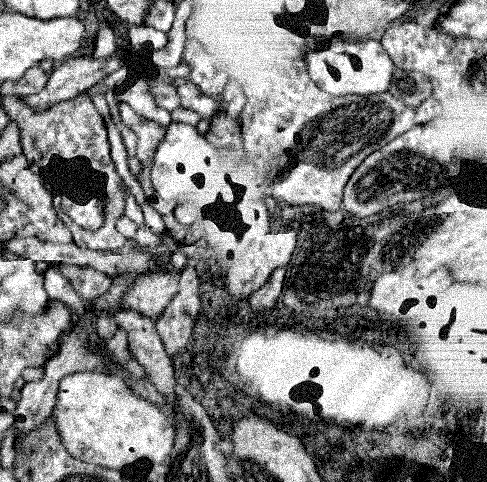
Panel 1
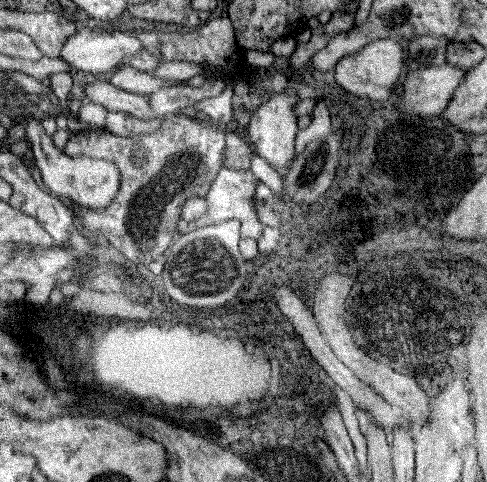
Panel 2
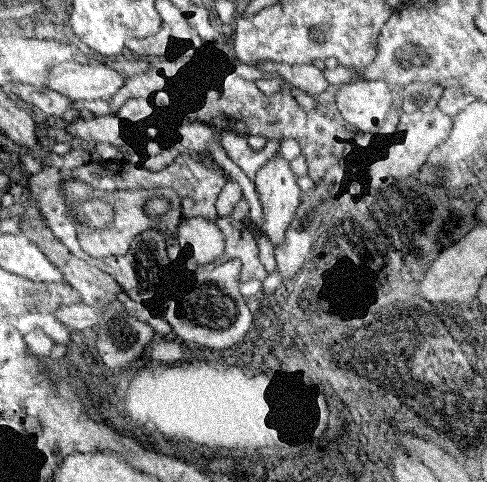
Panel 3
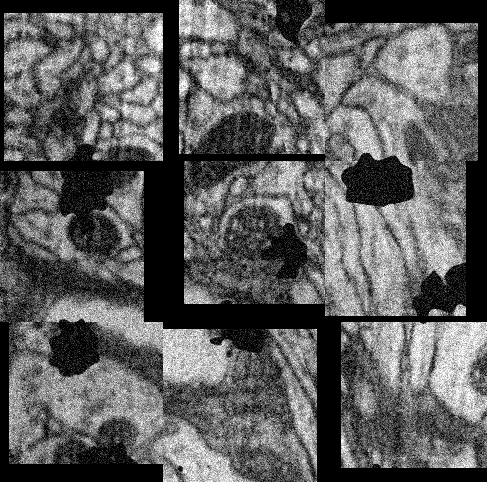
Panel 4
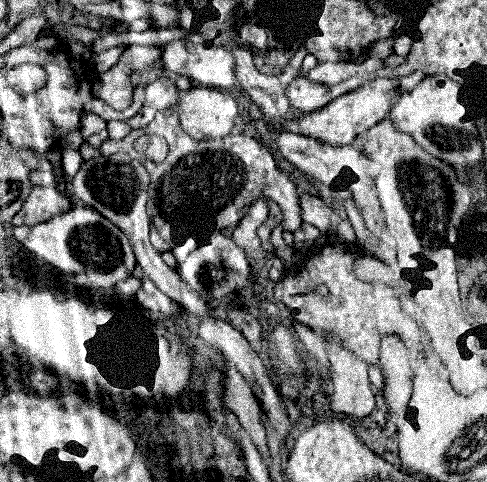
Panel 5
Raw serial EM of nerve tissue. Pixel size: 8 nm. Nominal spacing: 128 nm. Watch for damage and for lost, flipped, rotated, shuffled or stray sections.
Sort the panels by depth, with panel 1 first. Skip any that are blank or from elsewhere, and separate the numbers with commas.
1, 3, 2, 4, 5

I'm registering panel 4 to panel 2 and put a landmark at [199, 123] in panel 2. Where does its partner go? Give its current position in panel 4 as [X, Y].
[264, 100]

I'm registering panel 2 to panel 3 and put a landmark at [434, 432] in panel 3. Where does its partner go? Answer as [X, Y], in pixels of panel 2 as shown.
[430, 394]

